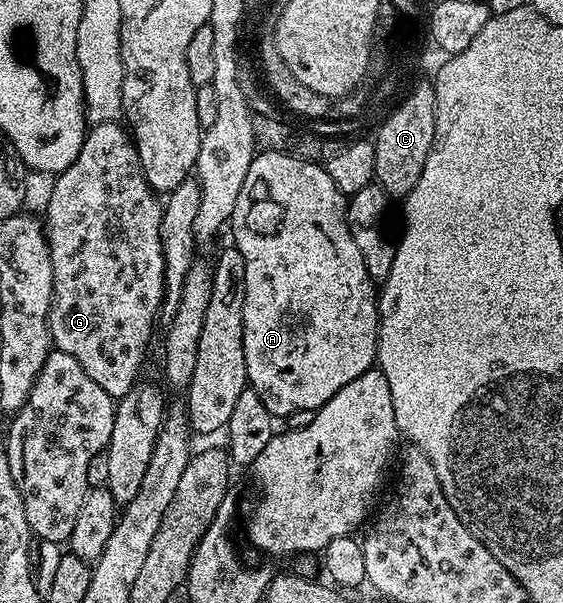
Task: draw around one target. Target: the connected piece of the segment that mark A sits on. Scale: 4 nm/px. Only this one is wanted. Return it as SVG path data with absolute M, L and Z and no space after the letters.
M274 151L254 154L251 169L247 169L247 181L243 181L243 189L239 189L239 201L235 201L231 220L231 243L239 249L239 253L243 253L243 265L247 265L243 293L243 361L247 361L248 386L275 417L288 417L291 413L300 411L316 412L318 407L323 406L331 397L335 397L335 393L339 393L343 385L355 381L355 377L367 373L376 364L379 291L367 273L367 265L363 265L363 253L359 253L359 245L355 245L351 237L351 229L345 216L346 206L346 196L341 194L335 181L331 181L322 164L308 163Z

